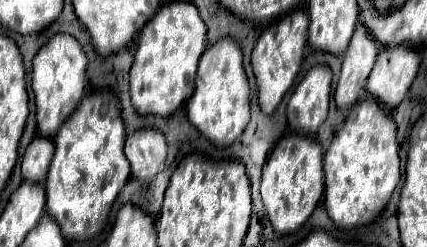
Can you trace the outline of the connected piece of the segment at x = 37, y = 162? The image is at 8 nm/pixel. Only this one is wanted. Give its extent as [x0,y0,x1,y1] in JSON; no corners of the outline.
[21,138,53,184]

